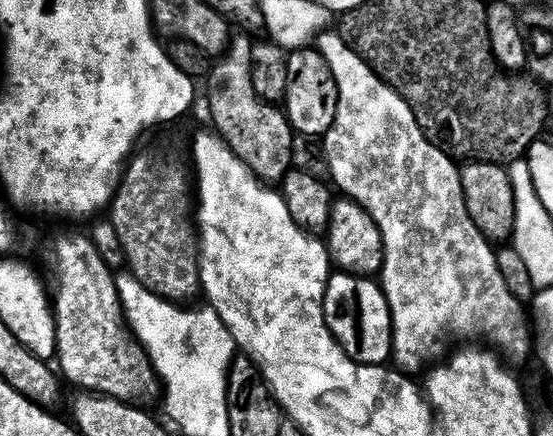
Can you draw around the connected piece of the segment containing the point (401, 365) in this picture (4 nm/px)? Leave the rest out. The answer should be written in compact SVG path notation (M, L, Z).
M338 32L319 34L317 49L321 52L321 56L325 56L329 68L333 68L333 80L337 80L337 88L339 89L337 120L321 142L324 152L327 153L327 166L331 169L332 179L330 178L330 181L336 187L339 185L347 193L344 195L350 201L356 202L361 208L365 208L365 212L369 212L373 216L373 220L383 237L385 260L381 271L381 285L383 295L387 297L389 312L391 313L391 353L394 365L403 372L412 372L411 370L417 369L434 352L435 345L446 336L447 329L450 326L455 334L475 334L480 330L485 337L495 340L496 344L500 346L500 348L498 347L500 351L505 350L515 358L523 358L527 353L530 355L533 350L533 326L529 321L528 311L525 309L524 303L519 302L517 296L513 296L513 292L509 292L509 287L505 284L505 276L501 276L501 268L495 259L496 251L493 249L492 243L478 230L477 225L469 216L469 209L467 209L465 202L465 192L461 188L460 167L457 165L456 159L445 153L444 150L436 148L423 135L423 129L417 124L415 114L409 108L407 101L371 71L369 64L365 64L365 60L361 60L361 56L357 56L357 52L353 52L353 48L349 48L349 44L343 39L342 34Z

